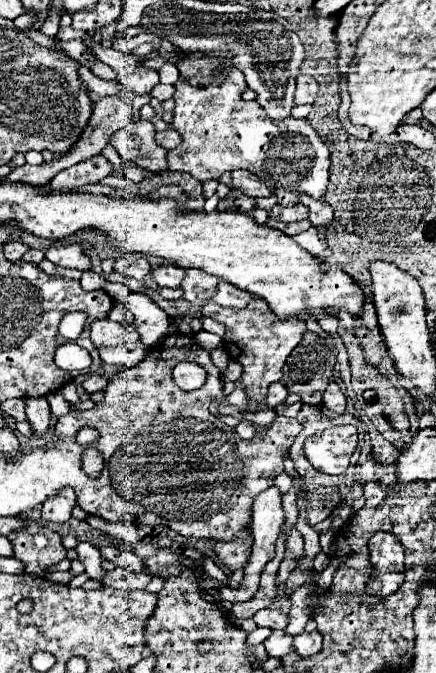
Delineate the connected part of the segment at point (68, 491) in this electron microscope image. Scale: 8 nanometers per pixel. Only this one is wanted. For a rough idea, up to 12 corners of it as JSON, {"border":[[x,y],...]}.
{"border":[[59,489],[43,503],[43,519],[65,523],[75,507],[75,491]]}

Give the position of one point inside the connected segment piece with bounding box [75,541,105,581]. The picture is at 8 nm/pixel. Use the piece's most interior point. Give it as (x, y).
(88, 555)

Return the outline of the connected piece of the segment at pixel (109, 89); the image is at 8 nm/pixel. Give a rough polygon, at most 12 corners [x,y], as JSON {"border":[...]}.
{"border":[[86,66],[79,75],[99,97],[113,96],[119,83],[99,79]]}

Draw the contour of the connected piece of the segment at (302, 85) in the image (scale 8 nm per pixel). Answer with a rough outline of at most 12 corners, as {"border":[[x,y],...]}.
{"border":[[297,75],[295,103],[313,103],[317,81],[311,75]]}

